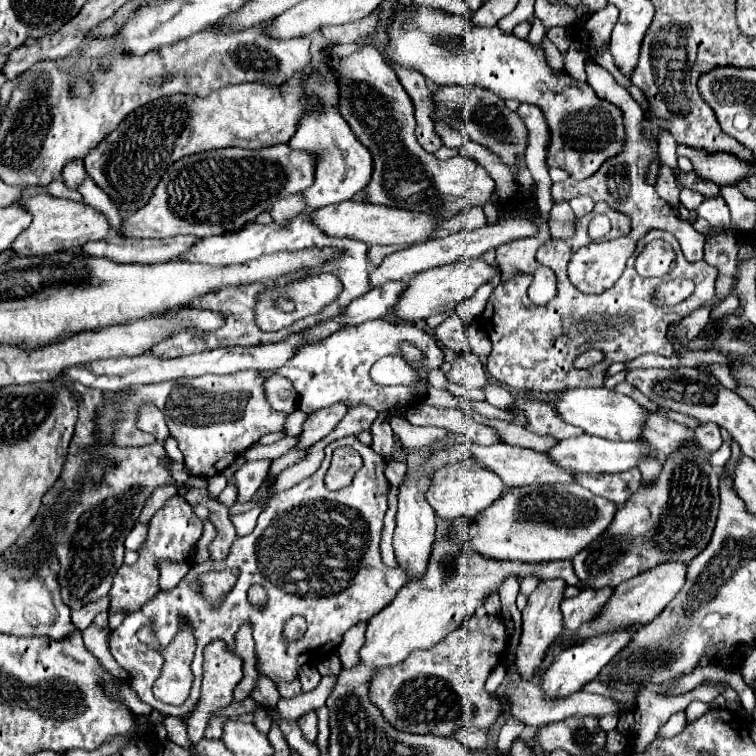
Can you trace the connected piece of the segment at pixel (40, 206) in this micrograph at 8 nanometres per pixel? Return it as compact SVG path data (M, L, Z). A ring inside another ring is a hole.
M44 192L32 196L30 200L18 200L18 202L32 214L32 224L12 244L18 256L44 256L44 254L54 254L60 250L74 252L74 250L80 250L90 240L106 238L110 232L106 216L102 212L96 212L96 208L84 202L50 198Z

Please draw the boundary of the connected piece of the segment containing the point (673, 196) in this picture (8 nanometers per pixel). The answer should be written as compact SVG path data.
M662 166L660 168L660 174L658 174L658 180L656 180L656 192L672 206L680 204L680 186L676 182L676 176L672 172L672 168L668 166Z

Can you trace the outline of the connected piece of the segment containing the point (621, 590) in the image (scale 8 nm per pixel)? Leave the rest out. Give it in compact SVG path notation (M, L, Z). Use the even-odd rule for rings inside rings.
M670 562L670 564L658 564L656 568L650 568L648 572L642 572L640 576L634 576L632 580L626 580L624 584L618 584L614 588L614 594L610 598L610 602L604 606L604 610L600 612L600 616L590 622L584 624L580 628L580 632L574 634L576 642L586 640L590 636L608 632L608 630L616 630L618 626L626 626L626 624L648 624L650 620L654 620L660 610L670 604L676 598L676 592L680 592L680 588L684 586L686 580L686 570L688 564L680 564L680 562Z

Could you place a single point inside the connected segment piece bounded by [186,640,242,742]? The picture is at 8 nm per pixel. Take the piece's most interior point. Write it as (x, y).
(222, 670)

